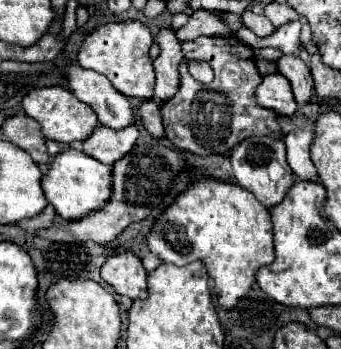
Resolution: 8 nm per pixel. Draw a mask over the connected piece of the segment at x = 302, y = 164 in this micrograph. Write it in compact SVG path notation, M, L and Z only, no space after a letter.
M293 130L285 136L285 146L287 146L287 162L297 178L303 180L315 180L317 170L309 158L309 144L311 144L313 132L311 130Z

